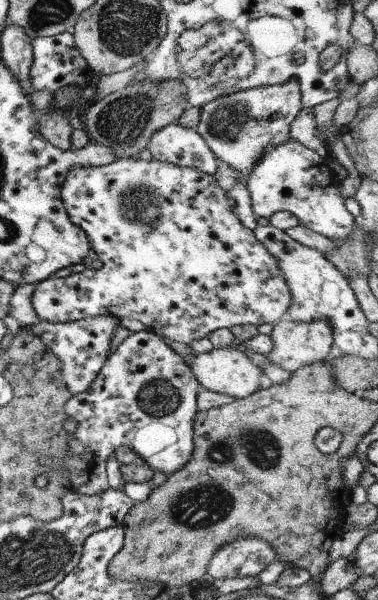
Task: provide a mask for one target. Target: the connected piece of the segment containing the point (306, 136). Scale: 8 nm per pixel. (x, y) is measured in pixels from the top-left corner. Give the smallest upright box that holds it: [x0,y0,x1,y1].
[290,108,337,161]

